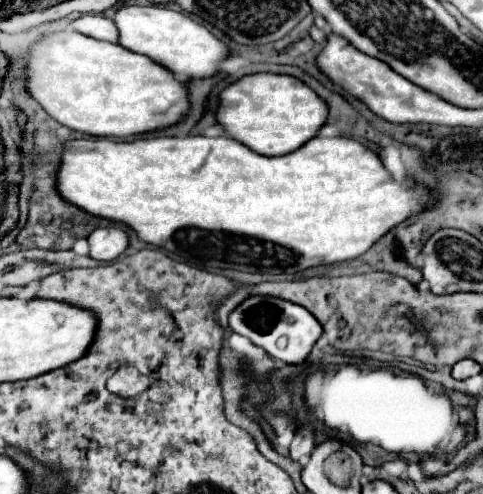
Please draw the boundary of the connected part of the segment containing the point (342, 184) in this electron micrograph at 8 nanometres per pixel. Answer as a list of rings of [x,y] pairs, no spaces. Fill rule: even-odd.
[[[222,135],[222,137],[148,137],[148,139],[134,139],[134,141],[112,141],[112,139],[72,139],[64,143],[60,167],[56,173],[56,189],[68,203],[76,203],[76,207],[84,207],[90,215],[104,217],[116,223],[124,223],[136,231],[138,239],[166,249],[174,257],[180,257],[186,263],[206,267],[206,269],[238,269],[250,273],[298,273],[314,265],[326,265],[336,261],[354,259],[366,253],[384,233],[394,229],[398,223],[408,219],[414,213],[414,207],[430,207],[432,195],[424,185],[416,185],[414,181],[396,183],[386,167],[380,163],[378,155],[348,137],[330,137],[320,139],[314,137],[304,147],[298,147],[292,153],[282,157],[264,157],[248,149],[246,145]]]

